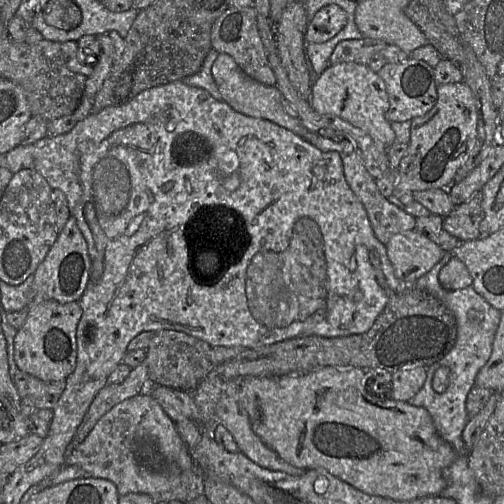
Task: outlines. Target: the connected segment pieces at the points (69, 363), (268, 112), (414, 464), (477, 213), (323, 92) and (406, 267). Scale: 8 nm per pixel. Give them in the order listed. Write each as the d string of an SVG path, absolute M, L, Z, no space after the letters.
M32 301L27 309L27 318L14 338L14 360L18 370L46 382L66 379L76 366L76 328L82 316L79 301Z
M219 53L212 66L211 74L221 95L221 101L225 102L236 112L273 122L303 139L305 139L307 133L313 133L306 129L298 118L293 118L285 113L282 106L282 95L276 87L263 85L247 76L231 56Z
M326 366L282 377L245 377L237 381L237 395L253 432L294 467L324 469L368 495L396 501L440 496L446 487L443 471L455 461L456 452L439 435L426 409L408 401L371 395L367 391L368 376L370 372L358 367Z
M480 190L480 193L474 194L469 200L455 207L449 215L443 218L443 229L460 242L471 241L482 237L479 231L479 225L484 218L481 203L482 195Z
M340 63L329 66L314 79L310 105L320 115L336 116L363 130L386 150L395 143L395 133L385 119L389 106L385 84L367 65Z
M415 229L394 234L385 248L395 276L408 287L430 271L444 255L438 245Z

